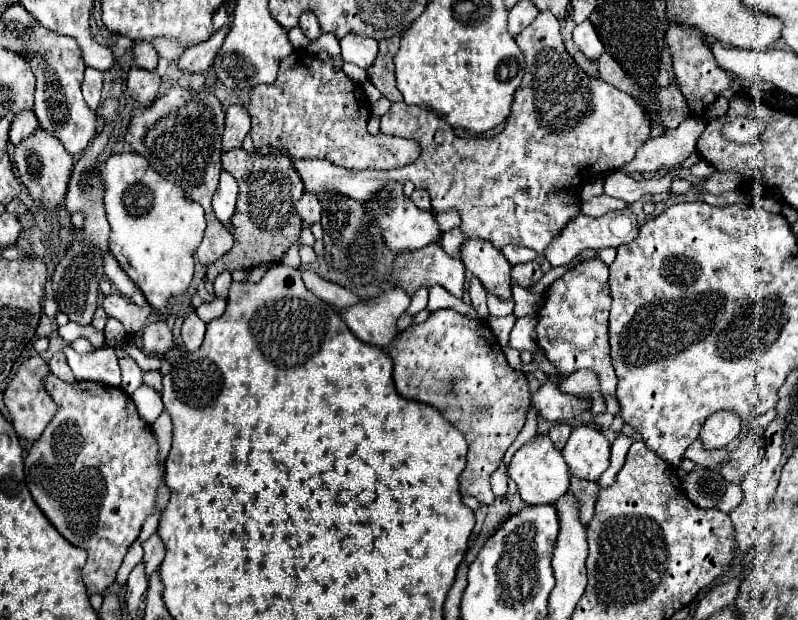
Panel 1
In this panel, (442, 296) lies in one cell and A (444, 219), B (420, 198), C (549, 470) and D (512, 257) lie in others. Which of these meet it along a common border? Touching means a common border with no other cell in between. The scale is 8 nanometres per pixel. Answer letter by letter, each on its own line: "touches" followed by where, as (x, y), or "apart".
A: apart
B: apart
C: apart
D: apart

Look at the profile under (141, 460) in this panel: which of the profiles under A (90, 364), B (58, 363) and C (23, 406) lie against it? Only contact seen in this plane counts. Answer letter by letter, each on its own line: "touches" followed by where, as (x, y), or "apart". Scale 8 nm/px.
A: touches (99, 382)
B: touches (61, 378)
C: touches (53, 400)

